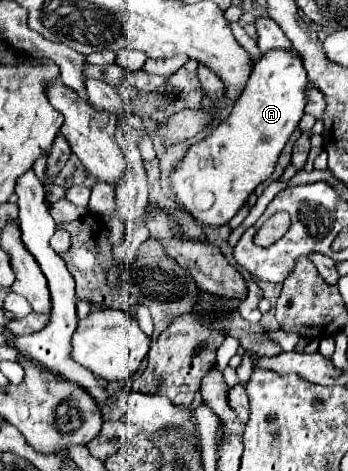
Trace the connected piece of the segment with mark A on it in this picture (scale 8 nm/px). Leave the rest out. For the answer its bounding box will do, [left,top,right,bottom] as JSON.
[172,50,310,226]

